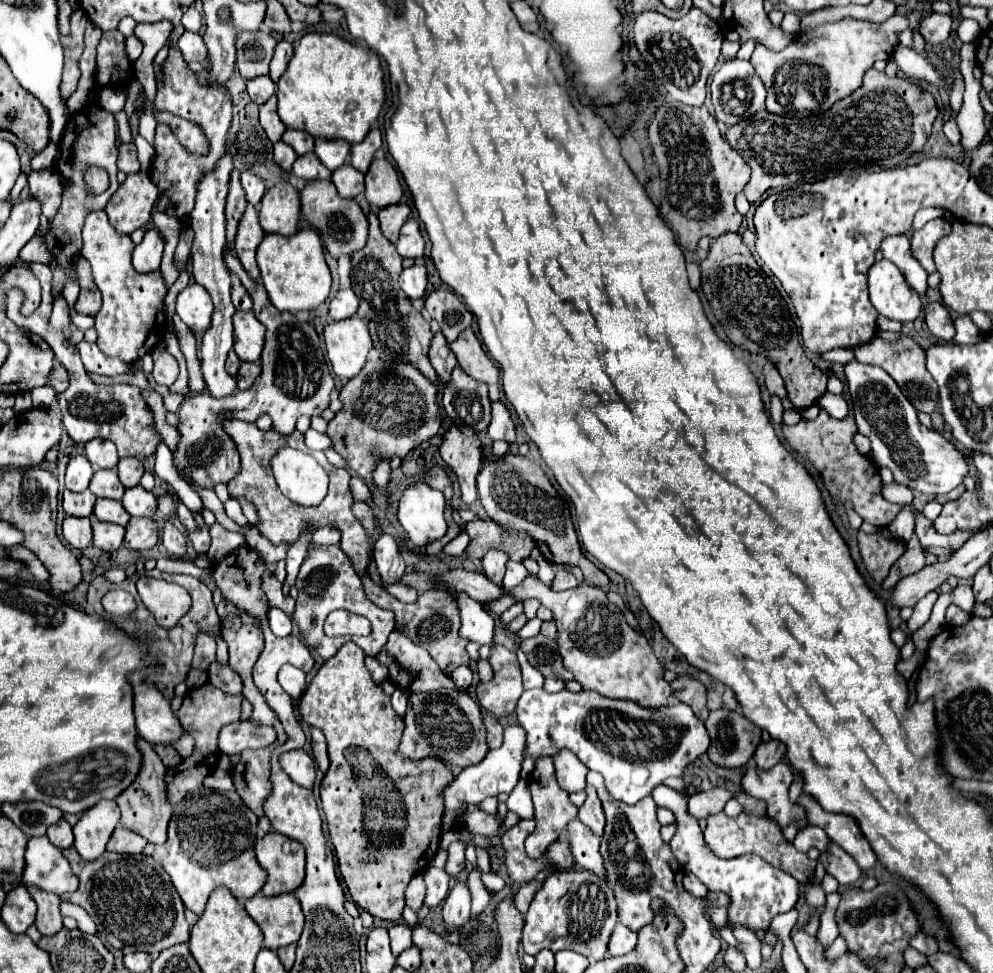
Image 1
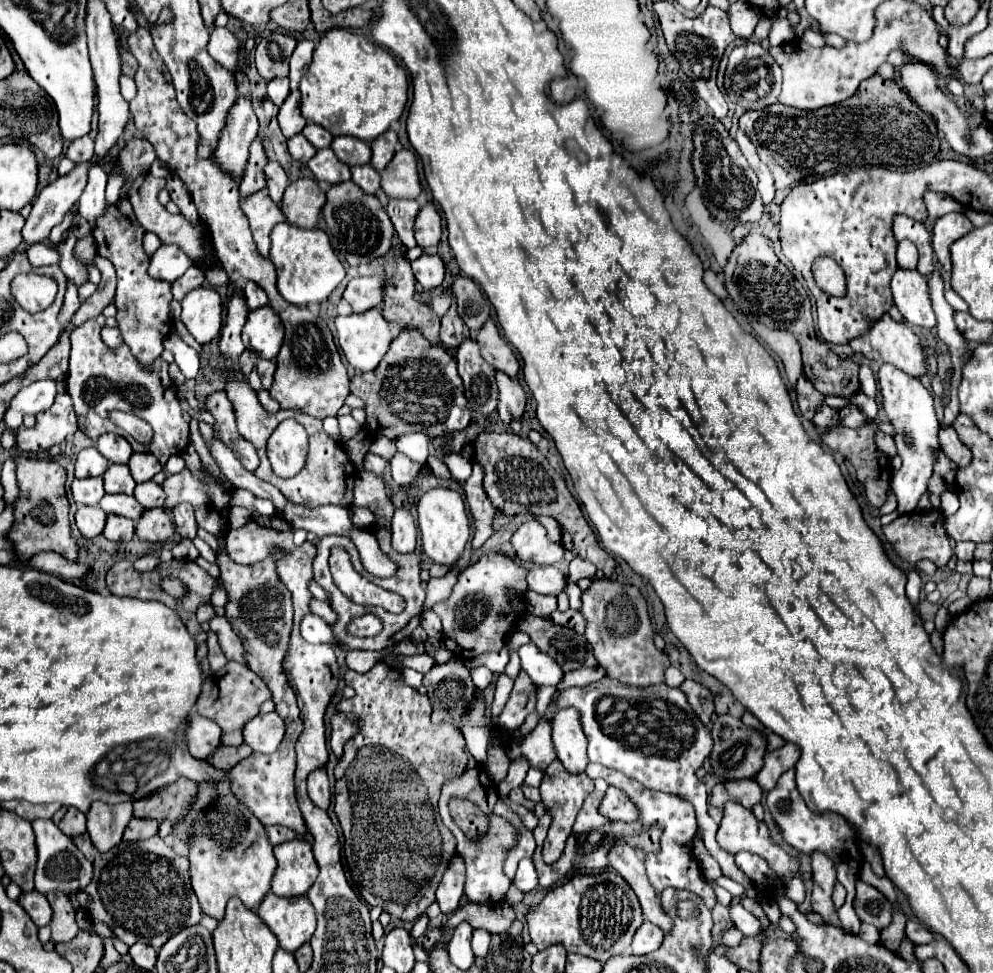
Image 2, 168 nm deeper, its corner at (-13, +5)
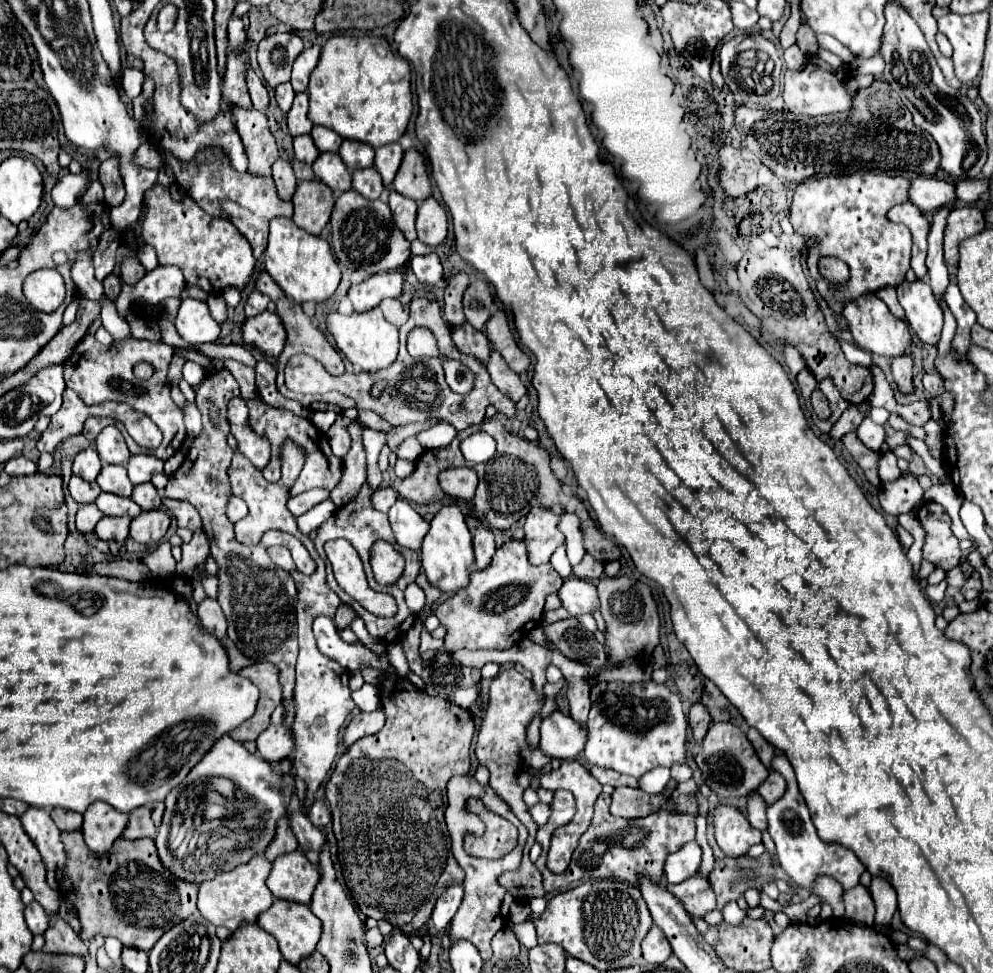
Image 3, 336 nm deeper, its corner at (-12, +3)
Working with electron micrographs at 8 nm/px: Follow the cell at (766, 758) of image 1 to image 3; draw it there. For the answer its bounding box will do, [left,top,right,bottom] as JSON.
[757,771,785,805]

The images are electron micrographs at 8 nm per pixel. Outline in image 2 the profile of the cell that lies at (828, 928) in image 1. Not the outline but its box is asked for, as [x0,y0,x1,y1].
[766,769,862,935]

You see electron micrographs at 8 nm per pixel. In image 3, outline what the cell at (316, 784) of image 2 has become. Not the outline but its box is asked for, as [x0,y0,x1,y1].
[309,799,331,827]

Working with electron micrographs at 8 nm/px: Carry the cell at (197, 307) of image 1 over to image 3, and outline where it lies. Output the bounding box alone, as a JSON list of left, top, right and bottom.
[175,299,221,345]

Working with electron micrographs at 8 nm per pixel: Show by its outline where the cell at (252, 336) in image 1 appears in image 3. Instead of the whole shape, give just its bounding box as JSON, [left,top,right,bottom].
[243,311,285,357]

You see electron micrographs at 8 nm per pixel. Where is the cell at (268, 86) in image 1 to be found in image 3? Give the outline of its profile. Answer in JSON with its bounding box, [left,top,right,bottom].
[275,83,295,113]

